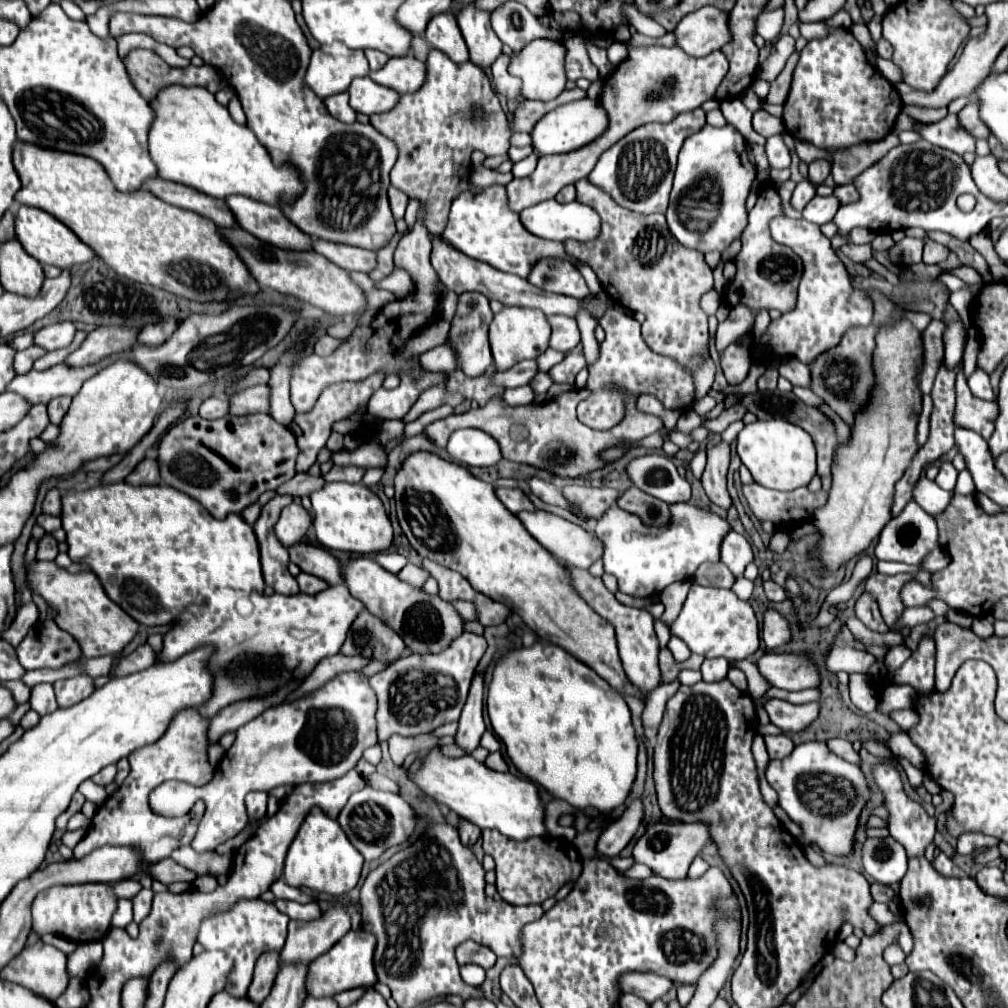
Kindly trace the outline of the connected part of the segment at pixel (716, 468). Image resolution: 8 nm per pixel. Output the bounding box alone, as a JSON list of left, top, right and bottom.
[702,440,732,508]

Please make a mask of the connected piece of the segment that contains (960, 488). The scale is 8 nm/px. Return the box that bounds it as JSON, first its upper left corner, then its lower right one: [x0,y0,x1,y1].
[954,470,976,496]

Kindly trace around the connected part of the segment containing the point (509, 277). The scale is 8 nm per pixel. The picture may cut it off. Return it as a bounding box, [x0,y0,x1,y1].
[432,238,582,316]

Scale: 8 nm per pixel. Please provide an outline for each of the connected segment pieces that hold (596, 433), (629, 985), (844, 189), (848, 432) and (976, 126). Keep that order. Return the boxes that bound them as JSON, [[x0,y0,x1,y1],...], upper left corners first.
[[424,386,662,478],[622,974,678,1002],[834,184,858,204],[816,404,852,448],[958,102,988,138]]

